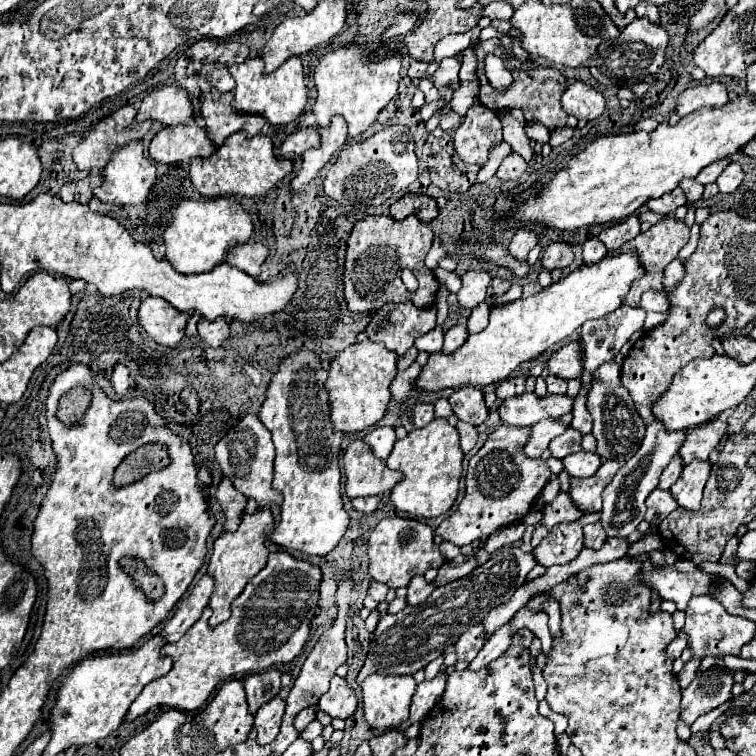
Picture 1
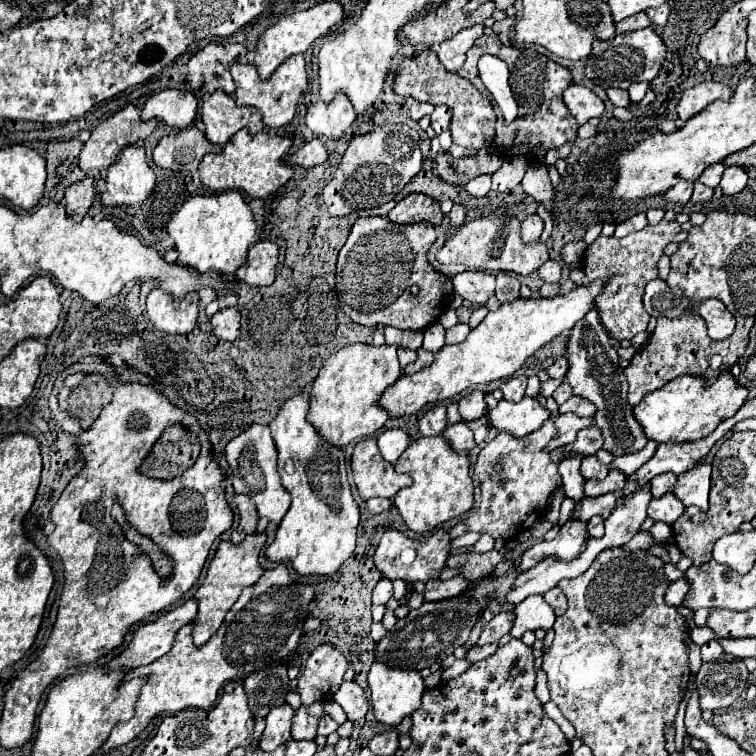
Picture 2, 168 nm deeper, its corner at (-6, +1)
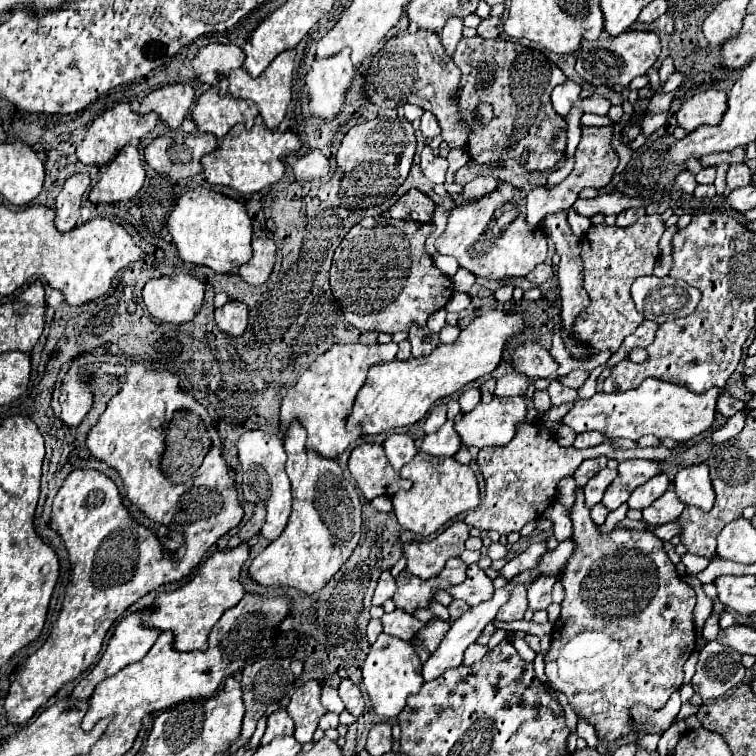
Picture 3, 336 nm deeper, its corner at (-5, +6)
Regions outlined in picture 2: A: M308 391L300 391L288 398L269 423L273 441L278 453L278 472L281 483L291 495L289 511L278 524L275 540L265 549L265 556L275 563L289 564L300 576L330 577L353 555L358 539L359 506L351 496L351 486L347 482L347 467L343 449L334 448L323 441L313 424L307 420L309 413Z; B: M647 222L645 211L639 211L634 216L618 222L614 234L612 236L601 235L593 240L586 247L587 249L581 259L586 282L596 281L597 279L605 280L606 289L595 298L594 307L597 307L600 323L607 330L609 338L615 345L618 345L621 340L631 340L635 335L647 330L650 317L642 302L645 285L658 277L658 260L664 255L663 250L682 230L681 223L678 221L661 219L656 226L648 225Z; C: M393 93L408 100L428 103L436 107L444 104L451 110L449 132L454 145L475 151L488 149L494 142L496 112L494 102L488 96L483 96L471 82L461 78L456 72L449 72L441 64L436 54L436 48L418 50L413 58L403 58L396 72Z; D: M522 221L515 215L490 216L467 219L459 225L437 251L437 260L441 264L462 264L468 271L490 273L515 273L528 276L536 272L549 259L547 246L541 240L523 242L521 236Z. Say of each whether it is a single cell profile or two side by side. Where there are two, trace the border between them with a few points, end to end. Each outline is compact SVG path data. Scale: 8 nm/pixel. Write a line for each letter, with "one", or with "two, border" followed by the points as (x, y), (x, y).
A: one
B: two, border (648, 225), (624, 237), (612, 236)
C: one
D: one

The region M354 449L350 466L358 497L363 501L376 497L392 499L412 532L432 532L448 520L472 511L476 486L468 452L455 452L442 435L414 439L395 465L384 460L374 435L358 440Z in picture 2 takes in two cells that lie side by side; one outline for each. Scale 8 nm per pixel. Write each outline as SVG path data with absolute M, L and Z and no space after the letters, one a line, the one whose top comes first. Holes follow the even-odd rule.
M374 435L358 440L354 449L350 459L350 466L351 470L353 470L354 484L358 491L358 497L361 497L363 501L376 497L393 499L399 490L411 486L411 476L395 471L394 464L384 460Z
M442 435L414 439L394 465L395 471L401 474L408 474L412 479L411 486L399 490L392 499L393 505L401 513L407 529L412 532L426 534L436 530L438 526L448 520L452 520L452 518L462 517L470 513L474 506L473 492L476 487L475 481L472 479L470 466L468 452L455 452L445 442Z

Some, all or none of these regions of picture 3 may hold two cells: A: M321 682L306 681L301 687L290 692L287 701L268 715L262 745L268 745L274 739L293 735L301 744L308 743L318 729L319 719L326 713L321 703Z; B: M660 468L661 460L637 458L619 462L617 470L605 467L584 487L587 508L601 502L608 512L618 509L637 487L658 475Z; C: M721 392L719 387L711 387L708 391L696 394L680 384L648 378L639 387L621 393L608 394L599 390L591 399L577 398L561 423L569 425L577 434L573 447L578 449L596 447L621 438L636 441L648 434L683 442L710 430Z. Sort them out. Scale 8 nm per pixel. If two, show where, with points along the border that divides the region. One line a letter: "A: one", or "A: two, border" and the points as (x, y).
A: two, border (286, 704), (287, 713), (294, 723), (293, 734)
B: two, border (617, 470), (616, 476), (605, 488), (601, 501)
C: two, border (577, 434), (584, 431), (598, 431), (610, 440)

